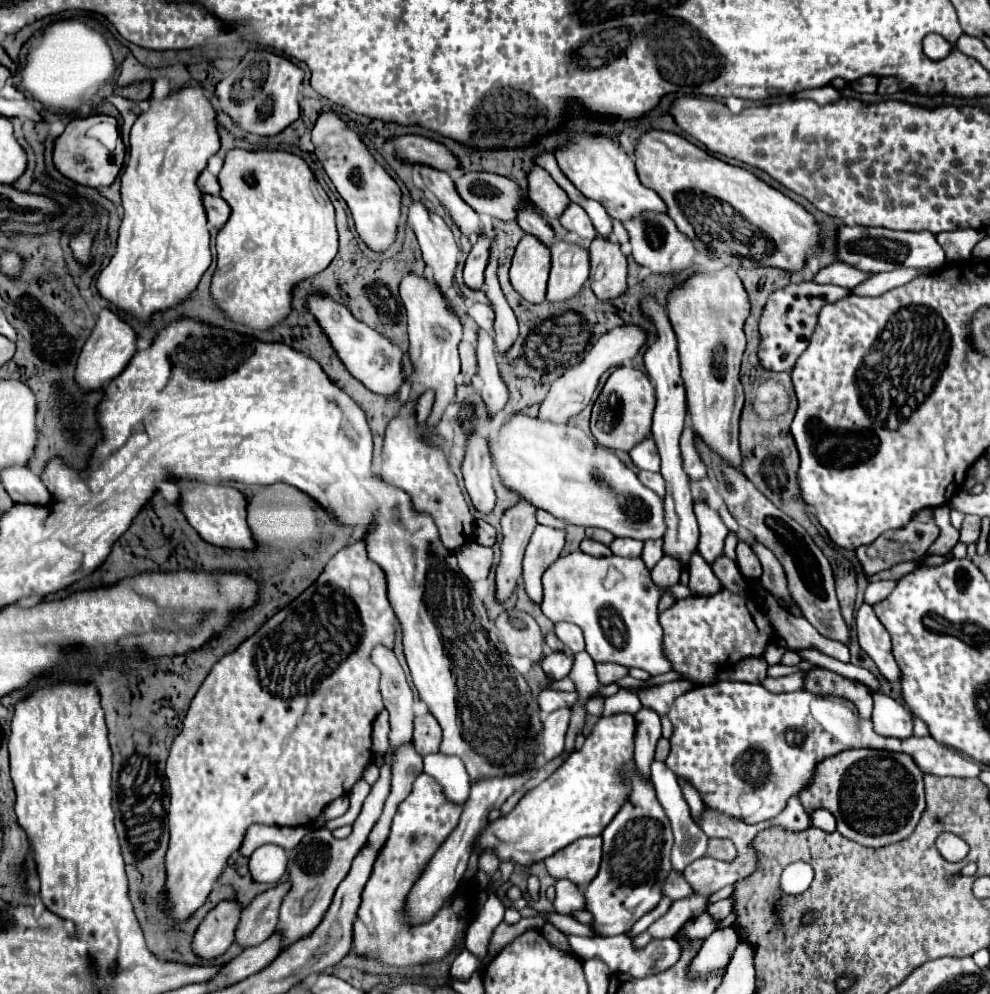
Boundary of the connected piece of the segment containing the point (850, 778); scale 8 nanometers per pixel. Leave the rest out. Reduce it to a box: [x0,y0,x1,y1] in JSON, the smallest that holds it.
[800,750,924,848]

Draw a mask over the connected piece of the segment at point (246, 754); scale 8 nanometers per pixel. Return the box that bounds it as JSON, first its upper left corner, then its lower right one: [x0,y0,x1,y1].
[166,536,400,922]

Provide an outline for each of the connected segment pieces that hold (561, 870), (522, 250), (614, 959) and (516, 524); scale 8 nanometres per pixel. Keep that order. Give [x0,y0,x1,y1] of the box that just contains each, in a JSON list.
[[544,836,602,886],[510,234,550,304],[566,934,682,978],[496,500,536,602]]

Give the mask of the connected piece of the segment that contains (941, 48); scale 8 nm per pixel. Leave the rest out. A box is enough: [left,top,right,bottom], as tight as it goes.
[924,34,950,60]

